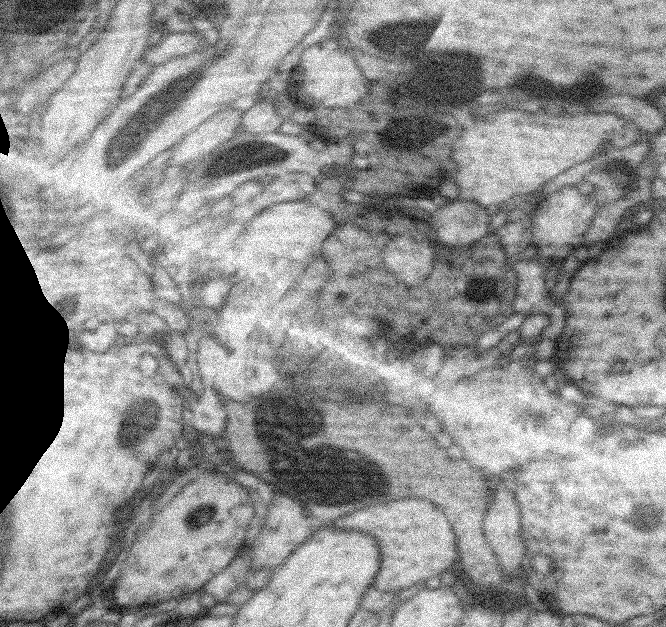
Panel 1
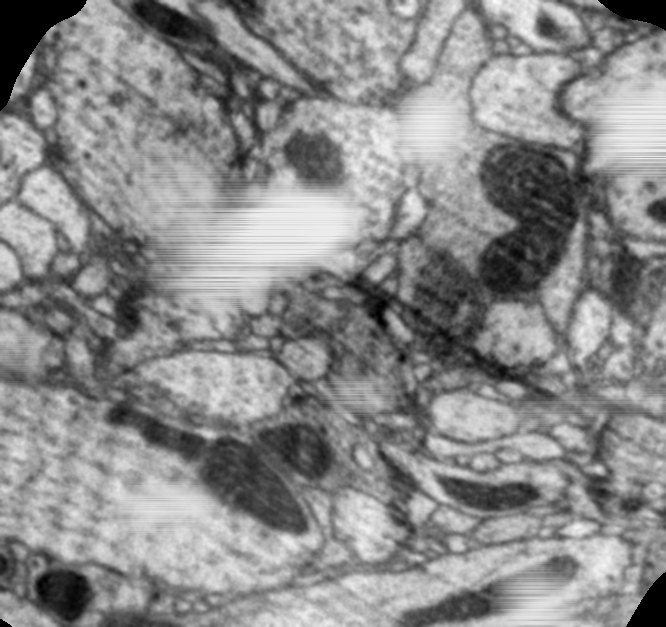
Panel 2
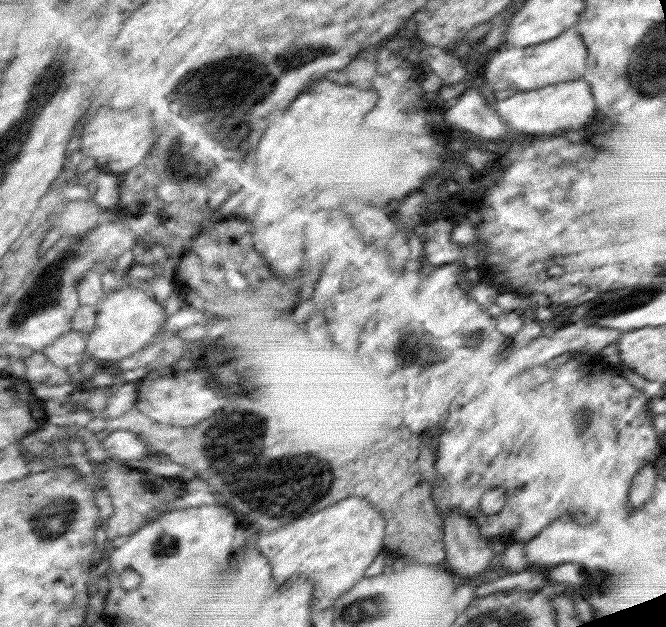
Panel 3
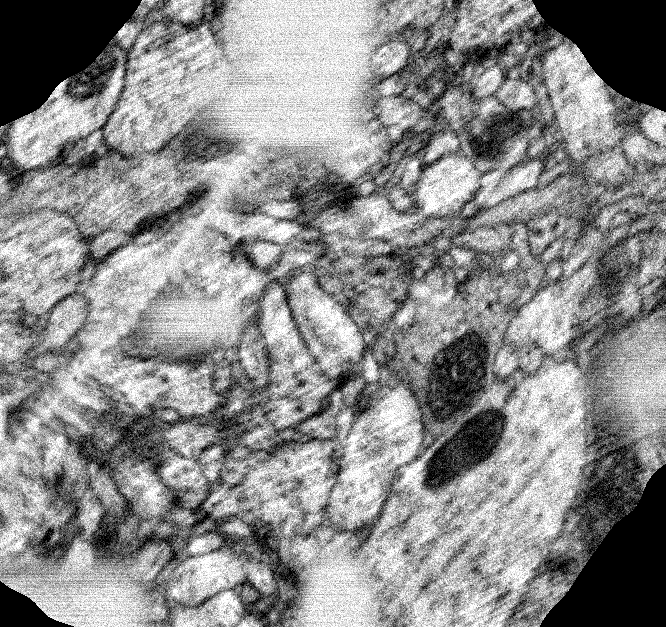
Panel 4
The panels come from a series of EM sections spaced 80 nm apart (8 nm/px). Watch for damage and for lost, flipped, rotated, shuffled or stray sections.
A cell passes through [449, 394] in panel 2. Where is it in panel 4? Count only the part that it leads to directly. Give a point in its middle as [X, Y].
[449, 183]

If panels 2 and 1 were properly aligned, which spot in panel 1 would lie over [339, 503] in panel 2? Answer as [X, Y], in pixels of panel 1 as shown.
[349, 81]

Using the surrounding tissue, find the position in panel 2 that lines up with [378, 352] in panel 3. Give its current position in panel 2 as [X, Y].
[364, 217]

